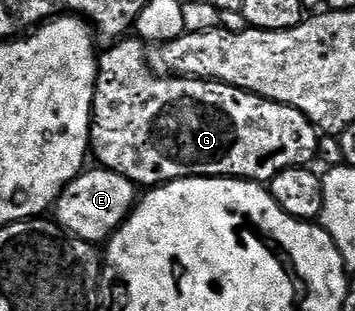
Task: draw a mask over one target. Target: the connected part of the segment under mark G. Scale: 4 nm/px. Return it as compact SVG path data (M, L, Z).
M124 38L111 45L109 52L101 51L98 56L96 70L96 93L92 103L92 138L90 152L95 163L101 168L109 168L126 178L130 178L133 184L143 186L151 190L159 185L168 184L172 180L185 180L191 176L223 176L225 178L239 178L253 182L267 182L274 179L282 170L311 165L318 156L320 136L317 128L305 118L297 108L291 108L285 104L279 104L273 100L267 100L261 96L255 96L232 84L223 84L217 80L194 80L191 76L162 76L152 70L150 52L145 41L139 38Z

